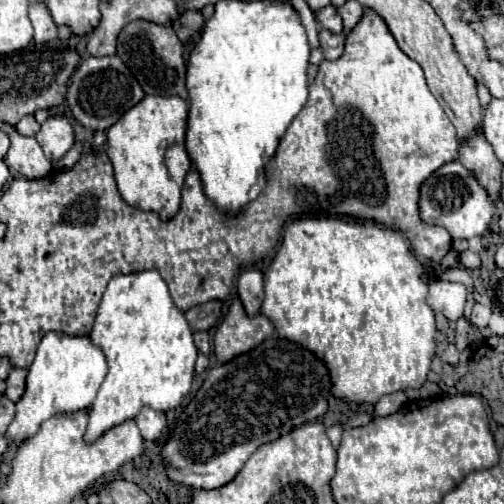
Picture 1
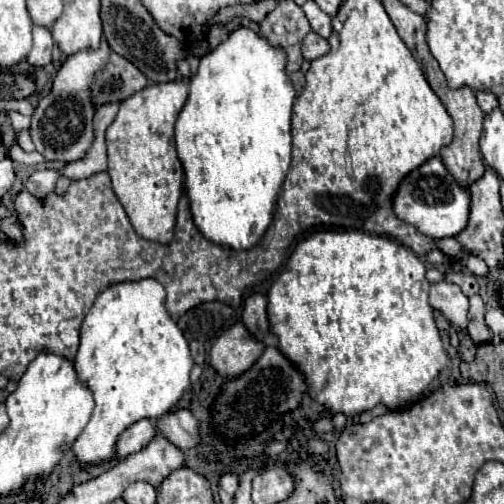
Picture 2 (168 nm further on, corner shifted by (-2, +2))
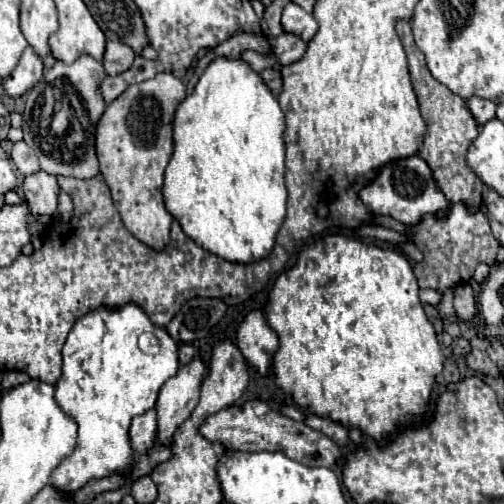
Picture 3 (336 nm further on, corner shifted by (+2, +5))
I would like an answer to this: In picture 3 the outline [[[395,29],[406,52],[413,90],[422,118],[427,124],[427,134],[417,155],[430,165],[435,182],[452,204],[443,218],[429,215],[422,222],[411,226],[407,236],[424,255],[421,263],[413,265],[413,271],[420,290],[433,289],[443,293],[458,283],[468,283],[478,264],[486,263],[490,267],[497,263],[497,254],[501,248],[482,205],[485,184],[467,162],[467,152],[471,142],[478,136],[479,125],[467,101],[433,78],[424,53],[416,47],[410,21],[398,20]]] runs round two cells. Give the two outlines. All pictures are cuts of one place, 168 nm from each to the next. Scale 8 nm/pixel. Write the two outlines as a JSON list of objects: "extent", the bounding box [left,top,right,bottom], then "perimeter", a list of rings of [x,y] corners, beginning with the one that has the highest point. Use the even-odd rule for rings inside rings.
[{"extent":[395,20,485,211],"perimeter":[[[398,20],[395,29],[406,52],[413,90],[422,118],[427,124],[427,134],[423,138],[422,148],[417,152],[417,155],[430,165],[435,182],[438,183],[438,187],[442,189],[442,193],[446,195],[451,204],[465,202],[470,210],[476,211],[483,203],[482,192],[485,189],[485,184],[468,166],[467,152],[471,142],[478,136],[478,122],[470,112],[464,98],[454,94],[433,78],[427,68],[424,53],[416,47],[410,21]]]},{"extent":[407,202,501,293],"perimeter":[[[465,202],[453,203],[443,218],[426,216],[422,222],[411,226],[407,236],[424,255],[421,263],[413,265],[419,289],[433,289],[440,293],[458,283],[468,283],[478,264],[486,263],[490,267],[497,263],[497,254],[501,248],[492,233],[483,205],[473,211]]]}]

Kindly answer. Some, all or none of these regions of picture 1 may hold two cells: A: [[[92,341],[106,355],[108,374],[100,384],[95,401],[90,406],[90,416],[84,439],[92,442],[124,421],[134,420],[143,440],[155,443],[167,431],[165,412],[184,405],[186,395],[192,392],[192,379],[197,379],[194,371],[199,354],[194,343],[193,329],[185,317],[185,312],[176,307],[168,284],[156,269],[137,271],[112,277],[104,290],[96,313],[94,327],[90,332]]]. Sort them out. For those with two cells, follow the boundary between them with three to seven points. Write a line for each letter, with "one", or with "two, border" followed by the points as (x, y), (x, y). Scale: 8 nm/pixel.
A: two, border (164, 412), (145, 405), (135, 415), (134, 419)

